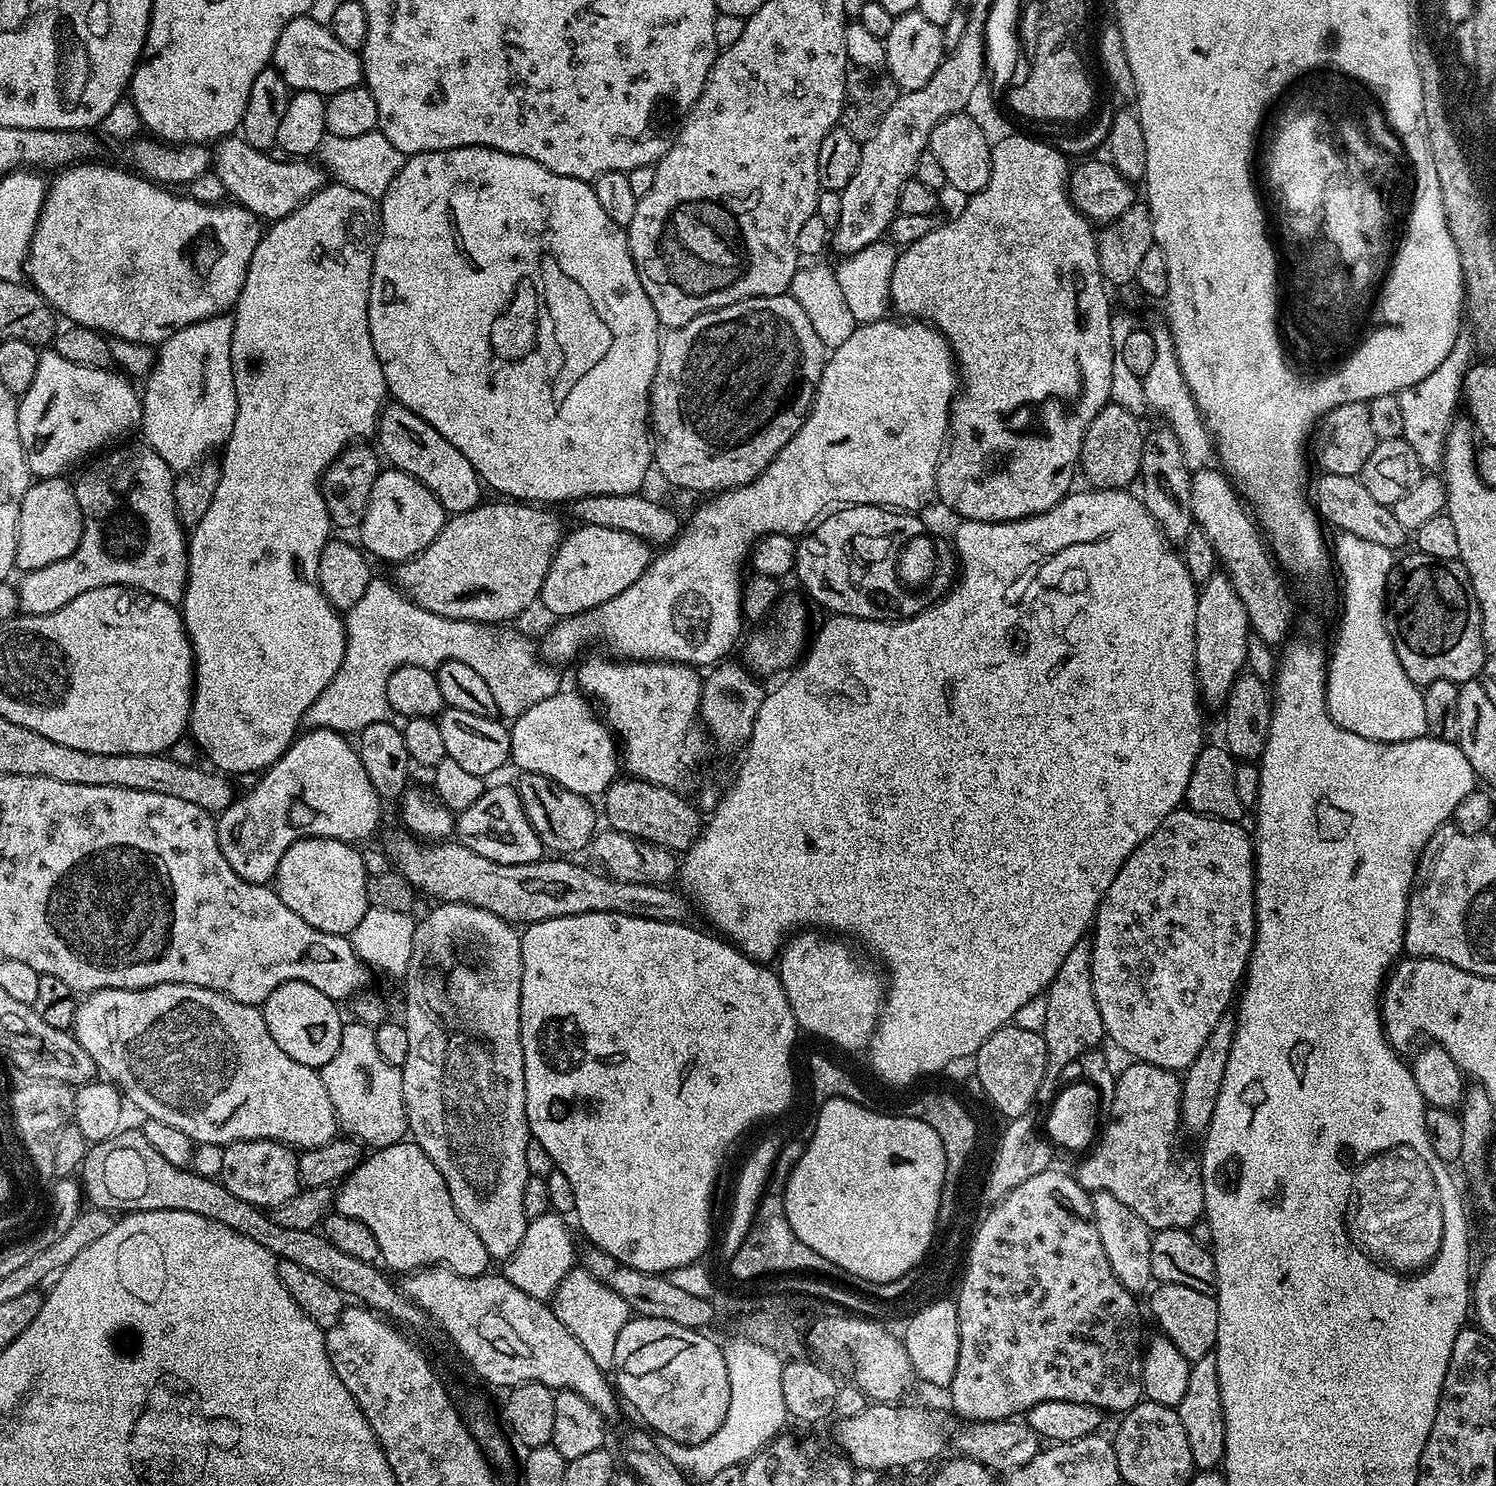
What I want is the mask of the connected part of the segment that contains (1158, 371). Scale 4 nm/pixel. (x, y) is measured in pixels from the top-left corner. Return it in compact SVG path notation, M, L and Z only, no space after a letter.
M1171 332L1159 333L1154 346L1154 363L1142 378L1144 384L1144 400L1161 416L1159 418L1178 440L1181 446L1185 465L1193 472L1203 468L1215 468L1218 464L1216 444L1212 440L1212 432L1206 426L1194 398L1190 394L1190 386L1186 386L1186 378L1182 374L1182 366L1178 366L1178 354L1174 350Z

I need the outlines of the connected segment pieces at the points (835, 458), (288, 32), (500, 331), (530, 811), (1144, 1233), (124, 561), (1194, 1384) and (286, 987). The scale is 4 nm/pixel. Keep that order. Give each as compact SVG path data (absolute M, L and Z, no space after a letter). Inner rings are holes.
M883 318L878 321L870 322L869 324L861 324L855 330L854 334L850 334L850 338L846 338L846 342L842 342L842 346L831 349L830 355L824 361L824 369L822 370L822 378L820 379L820 385L816 388L816 398L812 402L812 409L808 411L808 417L805 418L803 426L798 430L798 434L794 434L794 438L790 438L790 442L786 442L786 446L782 446L782 450L778 450L778 454L770 462L770 466L762 474L758 474L758 478L754 478L749 484L743 484L740 488L729 488L723 492L717 492L708 500L696 513L693 514L689 520L681 527L679 536L672 541L671 544L667 545L663 550L651 557L648 569L638 578L638 582L630 582L630 586L626 586L626 590L622 590L622 594L618 594L614 598L610 598L606 602L602 602L602 606L597 608L591 608L589 612L580 612L576 616L566 616L555 621L556 625L549 630L544 636L544 641L540 640L538 644L538 652L541 657L548 664L553 666L561 666L560 664L571 665L573 661L581 655L580 651L583 650L587 644L596 644L599 640L605 640L608 643L609 648L614 652L612 653L615 657L623 658L625 661L630 660L667 660L673 664L691 664L693 666L701 666L700 664L708 664L707 666L715 665L717 662L723 661L725 657L729 655L728 652L736 644L736 639L740 636L740 620L742 621L742 575L740 576L740 567L745 567L746 561L749 559L752 545L757 540L763 538L763 536L769 536L777 532L778 534L786 534L793 538L799 537L801 534L807 533L809 529L813 527L825 515L826 510L831 509L833 506L851 506L854 504L878 504L884 508L897 509L901 512L919 513L920 508L927 506L931 500L934 500L936 496L936 471L940 465L940 458L944 455L944 449L948 443L948 418L952 414L952 401L958 392L958 372L956 367L955 359L952 355L952 347L948 345L948 340L945 336L940 333L939 328L933 328L931 323L921 322L916 318L908 318L901 322L899 319L890 320L891 318Z
M309 15L294 18L278 34L271 67L282 74L289 89L297 92L317 92L322 97L338 94L338 90L361 87L364 79L364 62L360 52L350 50L334 38L329 26L319 24Z
M466 146L465 148L451 148L450 150L438 150L437 152L419 152L416 156L409 156L404 161L402 170L398 170L398 178L390 182L390 190L379 201L380 209L380 241L376 244L374 266L372 267L372 281L370 282L370 302L368 303L368 321L370 322L370 338L374 342L374 354L378 354L378 362L382 362L382 374L386 378L388 396L395 403L406 406L406 410L414 410L418 418L430 422L450 446L458 446L462 454L474 466L474 470L480 475L481 481L488 484L496 492L501 492L501 497L511 498L516 502L535 502L540 506L554 506L558 500L571 502L583 496L597 496L598 494L630 494L639 493L648 476L648 468L653 467L654 453L650 439L650 409L648 407L648 395L652 389L652 379L658 366L660 357L660 341L662 339L662 325L658 314L654 314L654 306L650 306L650 298L646 296L646 290L642 290L640 275L636 272L634 258L630 254L627 231L621 225L615 224L602 210L602 206L596 197L595 187L589 181L578 178L566 178L546 170L546 166L538 166L530 158L522 158L518 154L506 154L502 150L483 148L482 146Z
M520 772L517 777L514 787L520 795L522 810L545 849L552 854L572 854L568 852L580 852L583 848L585 851L598 831L598 812L592 809L593 801L574 794L574 790L566 790L566 786L554 782L554 778L546 774Z
M1106 1191L1093 1193L1090 1198L1092 1221L1102 1239L1102 1248L1115 1277L1122 1282L1125 1289L1133 1294L1140 1294L1153 1283L1150 1266L1150 1246L1152 1245L1152 1229L1146 1226L1142 1218L1134 1213L1130 1206L1123 1205L1112 1194Z
M147 446L139 447L140 448L120 448L117 452L110 453L109 456L101 455L99 458L96 458L101 458L101 460L93 459L91 463L87 465L89 468L86 469L80 477L75 477L74 487L76 489L76 497L78 498L78 506L82 510L82 518L84 519L82 538L74 550L74 554L70 554L70 558L62 558L62 562L50 562L50 566L42 566L42 570L26 572L19 577L21 580L18 580L16 584L16 597L20 600L21 613L30 616L50 614L54 610L62 610L62 606L66 606L66 602L74 602L74 598L78 598L78 594L86 594L86 590L98 590L102 586L114 586L115 584L125 588L135 588L142 592L148 592L151 596L162 598L167 604L183 605L184 591L186 590L186 582L188 581L189 537L186 535L186 529L184 525L181 524L176 513L174 473L172 468L166 466L166 462L162 462L162 458L158 458L158 454L153 452L151 448Z
M1209 1354L1191 1361L1186 1382L1186 1394L1182 1394L1182 1402L1177 1404L1176 1413L1180 1416L1182 1430L1186 1430L1186 1442L1190 1442L1190 1458L1193 1465L1200 1470L1216 1470L1223 1465L1226 1450L1226 1426L1222 1414L1222 1394L1218 1386L1218 1366L1215 1355Z
M291 980L278 986L266 998L262 1005L266 1030L270 1030L270 1038L278 1042L278 1047L286 1050L294 1062L302 1062L302 1066L321 1069L330 1062L338 1052L345 1021L340 1020L337 1001L326 998L322 990L314 990L306 982Z

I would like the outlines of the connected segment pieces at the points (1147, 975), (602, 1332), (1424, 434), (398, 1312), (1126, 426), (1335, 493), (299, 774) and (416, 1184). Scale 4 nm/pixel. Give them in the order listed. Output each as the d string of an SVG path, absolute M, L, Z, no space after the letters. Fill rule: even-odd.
M1191 810L1171 812L1122 862L1122 870L1110 882L1110 890L1102 898L1096 911L1094 931L1090 936L1092 946L1092 981L1094 982L1094 1002L1098 1002L1098 1014L1102 1014L1104 1035L1113 1040L1133 1061L1141 1064L1153 1064L1169 1070L1183 1070L1198 1058L1210 1030L1218 1026L1218 1018L1229 1011L1234 1000L1232 980L1243 981L1248 967L1248 956L1252 953L1252 944L1256 941L1256 849L1253 837L1244 829L1243 823L1234 820L1219 820L1213 816L1203 816Z
M574 1266L564 1275L556 1287L556 1295L551 1297L550 1307L553 1314L578 1338L578 1343L594 1358L600 1369L612 1368L614 1362L614 1342L622 1334L622 1326L630 1319L630 1309L625 1298L616 1294L608 1285L604 1285L583 1266Z
M1462 328L1455 336L1450 354L1438 369L1431 371L1422 381L1404 388L1399 393L1402 409L1403 439L1414 450L1423 469L1436 470L1443 463L1445 438L1451 428L1456 410L1463 395L1464 378L1472 365L1470 354L1476 350L1475 336L1471 329Z
M121 1130L103 1143L93 1143L84 1156L83 1172L82 1192L91 1207L105 1208L113 1214L154 1210L186 1210L190 1214L202 1214L202 1218L230 1226L230 1230L238 1230L238 1234L258 1242L258 1246L266 1246L266 1250L270 1250L277 1261L294 1262L326 1278L326 1282L344 1293L345 1297L352 1299L353 1296L356 1299L353 1301L391 1321L399 1322L405 1329L429 1327L427 1314L397 1285L396 1288L392 1285L393 1277L383 1267L350 1258L350 1254L342 1254L338 1246L325 1238L323 1231L289 1230L287 1226L278 1226L278 1222L274 1222L265 1209L242 1202L242 1198L230 1194L230 1190L226 1190L226 1186L211 1175L170 1166L170 1162L166 1162L166 1158L162 1158L162 1154L150 1146L143 1131Z
M1110 402L1090 422L1086 434L1082 438L1082 450L1078 461L1079 471L1084 471L1084 476L1089 480L1092 488L1122 488L1127 489L1129 486L1137 483L1140 475L1140 459L1143 454L1145 429L1140 429L1140 424L1136 421L1136 416L1128 408L1123 408L1117 402Z
M1329 472L1320 474L1317 480L1315 477L1311 481L1310 499L1325 525L1333 524L1340 532L1358 534L1358 538L1366 538L1366 542L1375 542L1378 546L1393 550L1399 550L1404 544L1405 530L1399 525L1398 518L1394 518L1391 507L1378 502L1355 476Z
M315 728L312 731L301 731L292 745L283 752L268 768L264 769L260 780L248 793L232 801L225 812L219 813L216 820L218 846L230 862L234 874L246 882L268 884L273 879L282 862L282 854L294 846L294 842L306 836L330 835L336 840L360 842L368 840L380 824L380 804L382 797L366 774L357 745L352 744L343 732L334 729Z
M402 1139L365 1155L360 1165L339 1182L334 1192L334 1208L346 1214L346 1218L358 1218L358 1222L370 1226L370 1234L378 1241L383 1267L393 1273L407 1274L433 1266L443 1266L463 1276L483 1276L489 1271L490 1257L486 1246L482 1246L482 1238L458 1214L438 1166L411 1139Z

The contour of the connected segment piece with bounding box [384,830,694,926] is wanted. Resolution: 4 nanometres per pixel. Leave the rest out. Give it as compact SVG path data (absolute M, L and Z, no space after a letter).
M407 830L399 831L385 834L384 852L392 859L391 867L401 872L413 888L433 896L436 902L469 904L490 910L513 926L587 912L617 912L683 924L691 921L694 913L693 901L683 891L675 892L672 886L614 880L599 871L591 872L580 864L571 864L568 858L541 858L525 864L490 862L490 858L474 854L467 843L425 842Z

